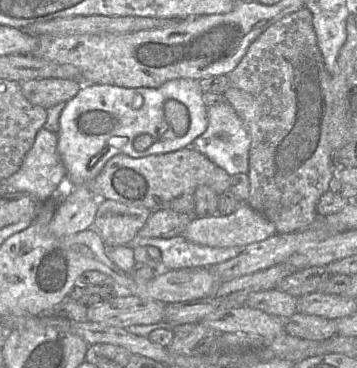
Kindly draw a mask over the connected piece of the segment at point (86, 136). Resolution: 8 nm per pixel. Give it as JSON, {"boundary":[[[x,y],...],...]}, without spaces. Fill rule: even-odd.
{"boundary":[[[189,78],[172,79],[157,88],[125,88],[100,83],[82,85],[77,95],[65,103],[60,116],[58,151],[73,190],[67,198],[59,201],[56,213],[49,224],[51,233],[57,237],[66,237],[93,227],[101,198],[88,187],[88,184],[113,156],[124,153],[134,158],[142,158],[191,147],[194,140],[205,132],[208,125],[208,107],[203,101],[203,94],[200,81]],[[171,99],[181,102],[188,109],[189,128],[183,136],[176,135],[165,118],[164,106]]]}

